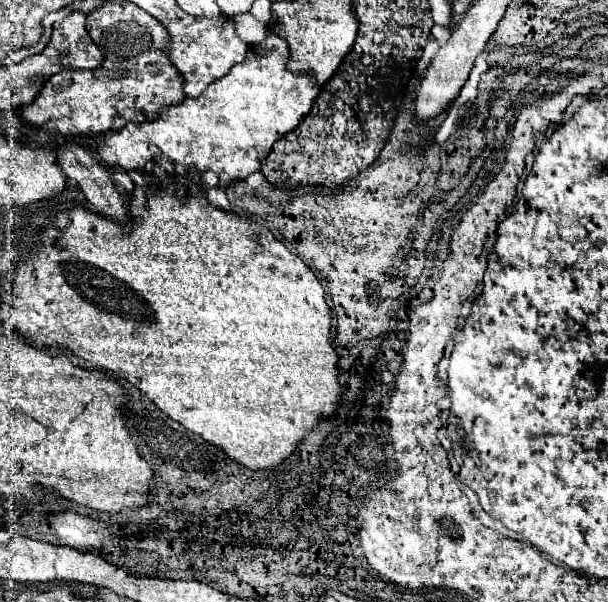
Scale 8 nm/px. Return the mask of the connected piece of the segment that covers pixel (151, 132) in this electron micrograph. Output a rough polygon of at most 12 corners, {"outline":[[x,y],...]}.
{"outline":[[268,31],[204,95],[98,135],[110,167],[152,143],[220,185],[260,169],[320,87]]}

